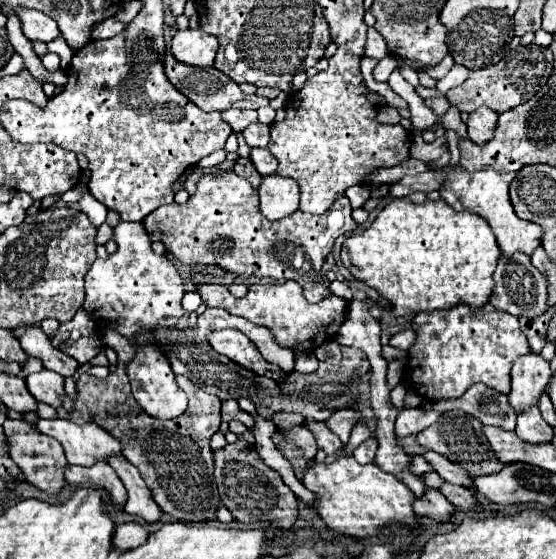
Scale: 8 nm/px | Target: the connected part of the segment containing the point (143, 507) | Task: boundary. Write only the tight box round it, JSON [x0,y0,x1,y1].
[109,458,163,524]

